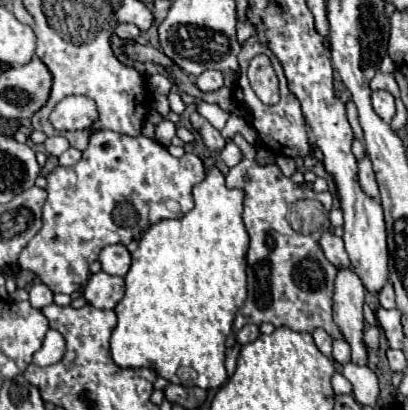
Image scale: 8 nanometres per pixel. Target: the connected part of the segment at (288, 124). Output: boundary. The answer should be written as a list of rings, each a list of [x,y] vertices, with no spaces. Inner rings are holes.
[[[251,36],[243,42],[243,50],[239,54],[239,80],[237,80],[237,88],[235,88],[235,100],[237,104],[247,112],[247,120],[253,124],[253,128],[257,130],[259,134],[259,140],[269,146],[275,154],[283,154],[283,156],[291,156],[291,158],[297,158],[297,156],[309,156],[309,134],[307,134],[307,124],[303,120],[303,114],[299,100],[295,98],[295,94],[287,88],[287,80],[283,76],[283,68],[273,56],[273,52],[267,48],[267,44],[259,42],[257,36]],[[258,54],[267,54],[271,58],[275,73],[279,80],[280,100],[275,106],[265,106],[253,92],[253,88],[249,86],[249,80],[247,80],[247,66],[251,62],[251,58],[255,58]]]

